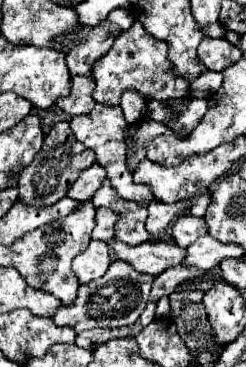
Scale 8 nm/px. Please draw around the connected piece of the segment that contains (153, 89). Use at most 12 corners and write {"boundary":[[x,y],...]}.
{"boundary":[[134,21],[92,65],[94,101],[182,99],[168,45]]}

